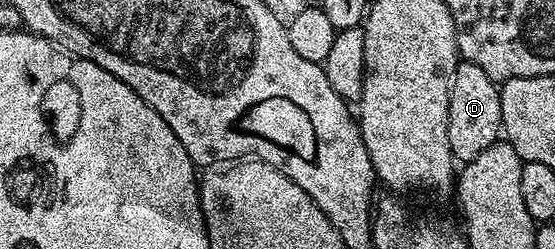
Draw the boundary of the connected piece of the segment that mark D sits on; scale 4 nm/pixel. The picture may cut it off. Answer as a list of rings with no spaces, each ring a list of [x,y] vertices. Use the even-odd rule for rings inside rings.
[[[461,60],[449,87],[449,149],[458,161],[474,160],[487,146],[498,143],[502,135],[501,89],[498,81],[487,78],[479,66]]]

